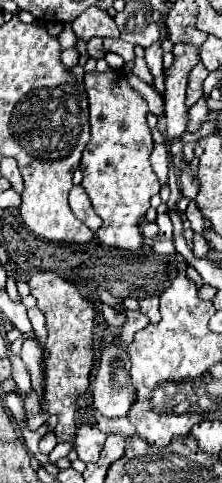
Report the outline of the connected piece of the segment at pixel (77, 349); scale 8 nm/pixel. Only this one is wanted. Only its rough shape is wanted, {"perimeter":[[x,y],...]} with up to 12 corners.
{"perimeter":[[55,272],[27,282],[45,314],[45,412],[75,440],[93,366],[93,306]]}

